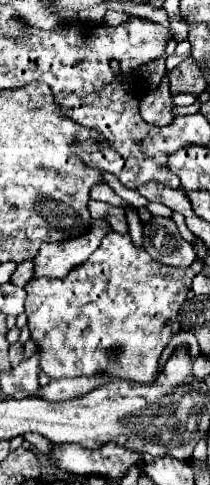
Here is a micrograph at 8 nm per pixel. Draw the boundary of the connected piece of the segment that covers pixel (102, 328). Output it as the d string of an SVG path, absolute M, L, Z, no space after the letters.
M109 232L101 240L101 246L65 278L33 278L25 286L25 312L31 338L39 344L43 372L49 378L77 378L95 376L99 368L105 368L111 376L143 384L153 382L157 360L169 344L171 334L179 330L177 314L187 300L193 276L191 268L171 268L151 260L141 246L133 244L129 234Z

